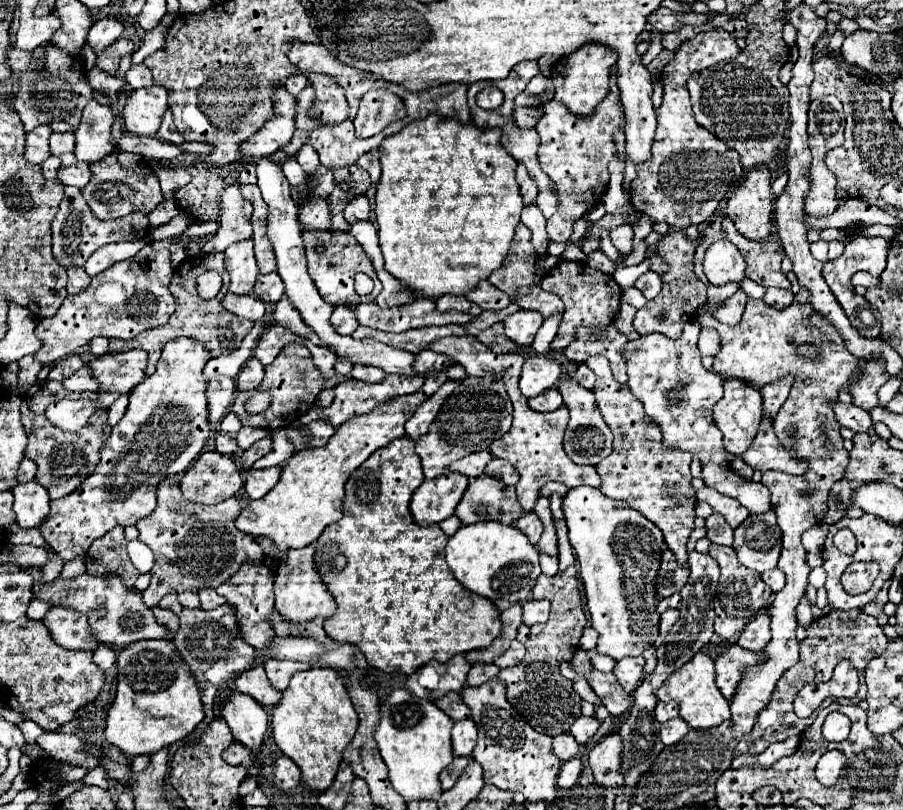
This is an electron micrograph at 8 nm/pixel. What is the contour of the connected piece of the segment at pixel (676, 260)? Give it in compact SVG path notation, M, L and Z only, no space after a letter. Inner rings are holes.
M669 231L661 237L661 241L657 243L655 251L659 257L663 257L665 263L669 263L669 271L661 275L661 281L663 281L663 289L659 293L657 299L653 299L647 309L649 313L647 315L635 315L633 319L633 325L637 329L639 335L649 335L649 333L663 333L671 339L679 339L681 337L681 331L683 331L683 325L693 321L697 317L697 309L701 305L707 303L707 291L705 291L705 283L701 283L695 273L693 273L693 253L697 249L699 241L689 241L685 231ZM659 313L665 313L667 319L657 319Z

